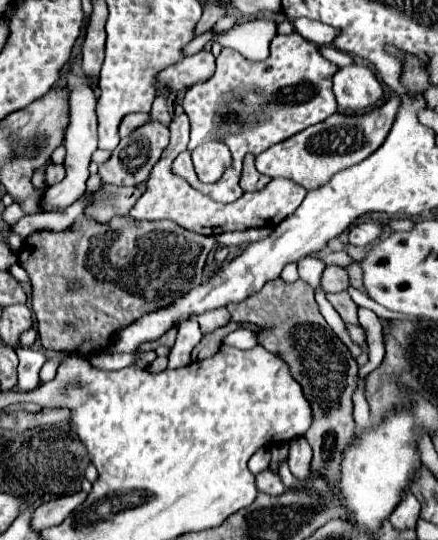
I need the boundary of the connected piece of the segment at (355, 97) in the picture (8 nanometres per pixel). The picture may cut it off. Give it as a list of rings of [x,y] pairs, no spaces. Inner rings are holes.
[[[354,63],[334,75],[334,95],[340,111],[364,113],[380,105],[384,89],[370,67]]]

